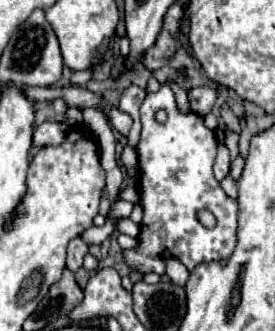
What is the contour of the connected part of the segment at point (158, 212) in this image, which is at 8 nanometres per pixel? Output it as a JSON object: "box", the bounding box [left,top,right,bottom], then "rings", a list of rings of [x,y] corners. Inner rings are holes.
{"box":[123,86,239,276],"rings":[[[161,86],[159,92],[147,94],[141,106],[141,124],[143,124],[143,130],[141,130],[141,138],[137,144],[137,152],[139,152],[139,198],[143,206],[143,222],[141,222],[141,232],[139,232],[139,244],[135,248],[123,250],[125,262],[139,274],[155,272],[163,276],[165,262],[169,258],[177,258],[179,262],[187,266],[187,270],[193,270],[195,266],[203,262],[227,260],[233,254],[233,248],[237,244],[239,204],[235,198],[223,192],[217,178],[213,176],[213,164],[215,164],[215,154],[219,146],[215,130],[207,128],[199,114],[195,112],[183,114],[169,86]],[[159,108],[165,108],[169,114],[169,120],[165,124],[159,124],[155,120],[155,112]],[[199,210],[209,210],[217,218],[217,224],[213,228],[205,228],[197,218]]]}

